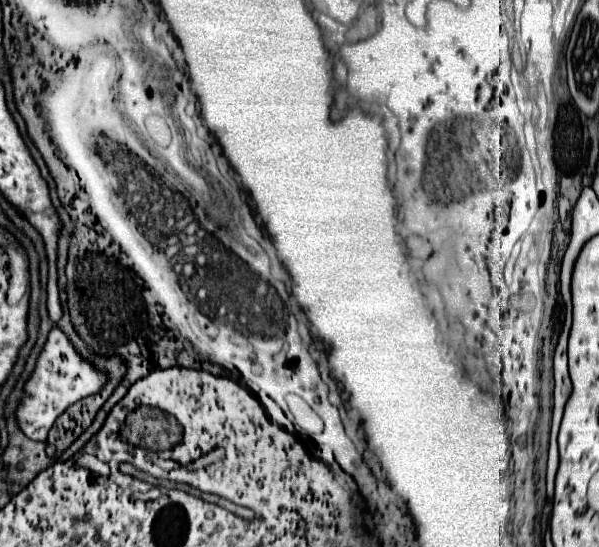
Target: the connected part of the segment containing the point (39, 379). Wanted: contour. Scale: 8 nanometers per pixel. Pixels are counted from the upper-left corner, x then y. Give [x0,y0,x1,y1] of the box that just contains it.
[17,327,107,441]

